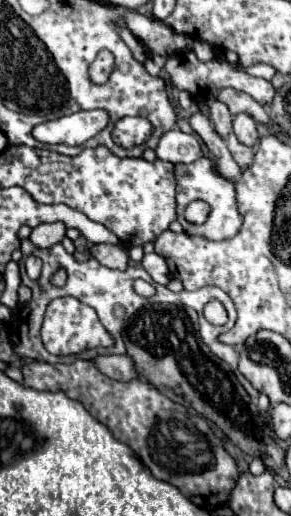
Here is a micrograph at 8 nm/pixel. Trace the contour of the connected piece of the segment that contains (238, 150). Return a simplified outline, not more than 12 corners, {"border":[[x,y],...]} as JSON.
{"border":[[233,132],[227,136],[231,156],[241,168],[251,164],[253,148],[241,144]]}

